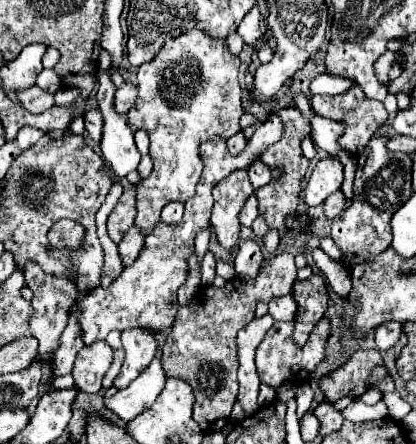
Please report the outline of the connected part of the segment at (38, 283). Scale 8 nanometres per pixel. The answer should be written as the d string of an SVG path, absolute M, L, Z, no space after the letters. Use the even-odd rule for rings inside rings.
M28 261L24 265L24 269L38 269L32 271L30 275L26 275L26 285L32 289L34 297L32 297L32 319L30 319L30 333L40 341L40 357L52 367L52 359L54 359L54 351L60 345L60 335L68 323L68 313L72 311L74 303L76 303L76 285L72 285L72 281L64 279L64 277L56 277L56 275L48 275L44 271L40 271L40 265L34 261Z

